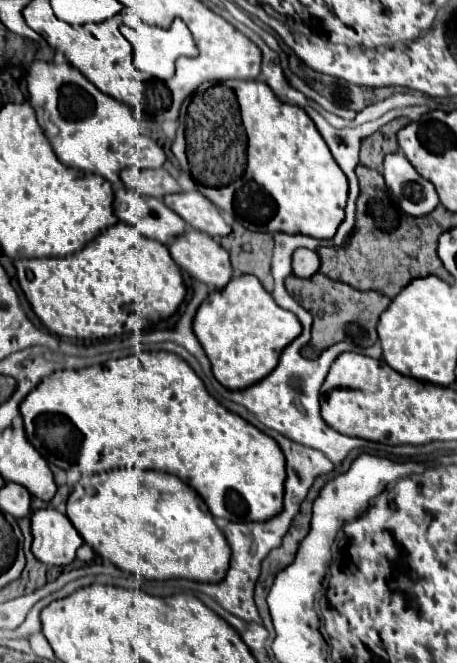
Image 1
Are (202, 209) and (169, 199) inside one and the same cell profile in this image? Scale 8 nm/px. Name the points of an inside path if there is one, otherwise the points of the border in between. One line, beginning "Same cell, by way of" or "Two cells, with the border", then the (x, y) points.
Same cell, by way of (201, 207)

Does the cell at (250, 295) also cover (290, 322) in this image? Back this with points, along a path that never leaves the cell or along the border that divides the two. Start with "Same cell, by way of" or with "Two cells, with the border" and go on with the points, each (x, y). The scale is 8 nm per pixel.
Same cell, by way of (262, 319), (287, 325)

